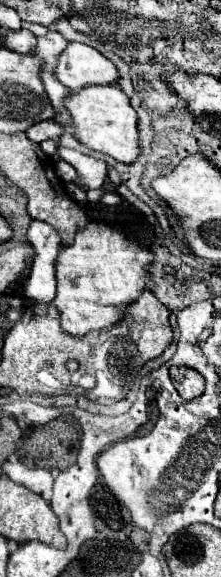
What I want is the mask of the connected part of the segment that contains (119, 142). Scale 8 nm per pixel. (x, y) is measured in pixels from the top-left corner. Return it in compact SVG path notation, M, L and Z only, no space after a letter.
M88 86L86 90L78 90L66 98L64 106L74 118L78 138L88 148L108 154L124 164L134 164L138 160L138 116L130 104L130 98L120 90L120 86Z

